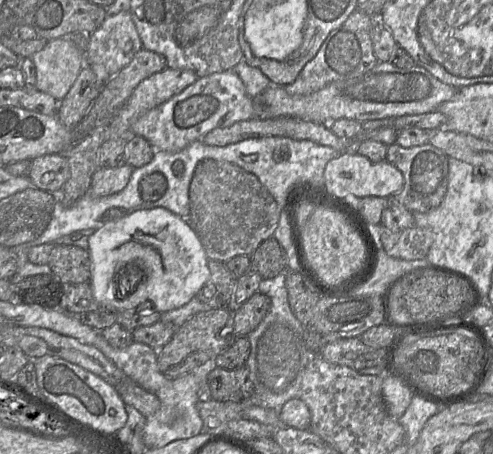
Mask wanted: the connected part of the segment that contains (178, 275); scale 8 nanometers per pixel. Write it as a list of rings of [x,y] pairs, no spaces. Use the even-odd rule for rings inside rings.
[[[165,208],[139,209],[106,222],[88,238],[88,251],[93,296],[101,308],[114,313],[137,308],[146,301],[151,301],[160,313],[176,309],[197,296],[210,278],[209,259],[194,228],[187,219]],[[128,263],[140,265],[145,275],[134,287],[122,290],[124,298],[115,294],[112,306],[106,307],[111,304],[112,281]]]

